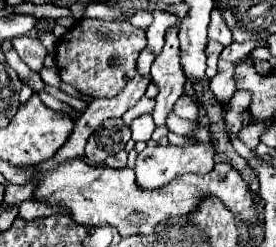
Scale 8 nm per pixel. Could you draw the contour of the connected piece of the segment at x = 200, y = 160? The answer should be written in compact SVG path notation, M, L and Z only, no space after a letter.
M210 135L210 143L188 143L182 147L176 147L176 145L152 147L152 145L148 145L142 153L138 153L138 159L136 159L136 167L134 167L136 183L142 189L158 189L162 185L168 185L182 173L196 173L196 175L210 173L214 169L214 163L212 163L214 153L216 153L216 143L214 143L212 135Z

